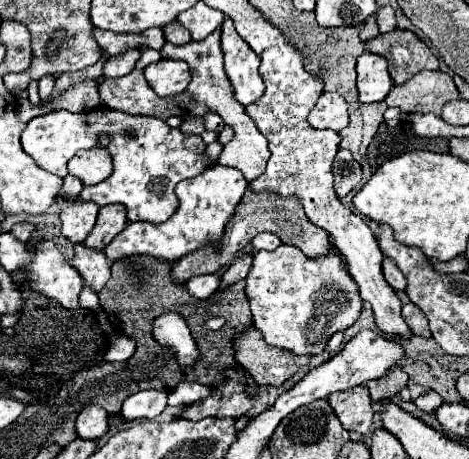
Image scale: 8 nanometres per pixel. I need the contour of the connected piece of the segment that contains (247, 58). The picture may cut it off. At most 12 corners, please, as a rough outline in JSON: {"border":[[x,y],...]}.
{"border":[[223,21],[221,49],[235,99],[249,105],[265,91],[259,55]]}

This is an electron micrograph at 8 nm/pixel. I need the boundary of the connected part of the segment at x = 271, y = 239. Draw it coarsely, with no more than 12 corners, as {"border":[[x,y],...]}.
{"border":[[259,233],[251,241],[255,251],[273,251],[281,239],[273,233]]}

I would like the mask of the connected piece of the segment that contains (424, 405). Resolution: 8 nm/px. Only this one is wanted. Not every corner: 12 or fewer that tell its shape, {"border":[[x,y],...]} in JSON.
{"border":[[425,391],[415,399],[419,409],[433,413],[441,403],[435,391]]}

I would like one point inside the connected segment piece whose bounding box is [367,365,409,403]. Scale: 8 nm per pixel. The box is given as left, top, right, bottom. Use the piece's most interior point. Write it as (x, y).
(384, 388)

